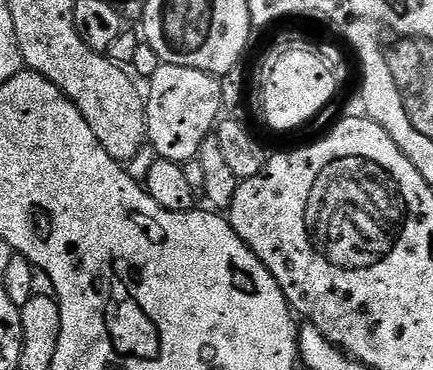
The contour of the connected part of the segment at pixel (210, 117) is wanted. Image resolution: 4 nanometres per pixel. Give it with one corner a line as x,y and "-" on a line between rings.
161,64
150,76
145,98
145,133
157,157
184,164
200,155
197,153
205,137
214,133
223,114
221,85
211,74
185,65

